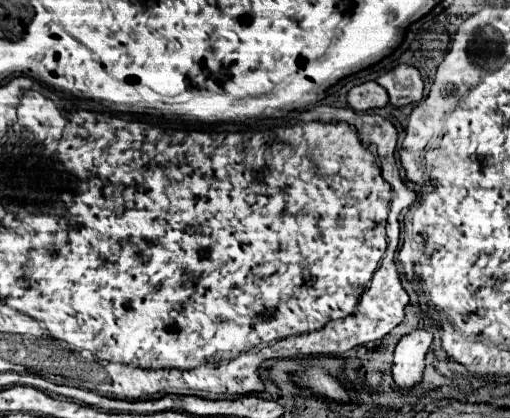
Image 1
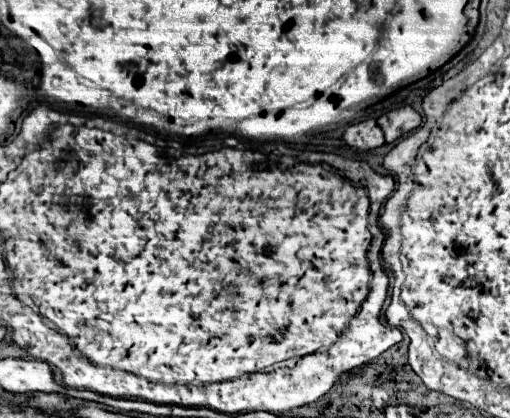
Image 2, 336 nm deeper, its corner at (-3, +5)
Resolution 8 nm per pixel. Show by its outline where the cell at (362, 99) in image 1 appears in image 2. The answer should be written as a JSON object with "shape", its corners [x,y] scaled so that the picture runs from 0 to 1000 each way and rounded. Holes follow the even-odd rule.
{"shape":[[[722,282],[714,292],[686,297],[675,316],[675,335],[682,340],[682,349],[706,354],[706,359],[725,359],[725,354],[753,344],[753,316],[745,311],[745,301],[733,282]]]}

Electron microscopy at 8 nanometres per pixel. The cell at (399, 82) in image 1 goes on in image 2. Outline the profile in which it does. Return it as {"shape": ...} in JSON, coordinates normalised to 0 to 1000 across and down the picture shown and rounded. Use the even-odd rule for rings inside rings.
{"shape":[[[780,254],[780,258],[769,258],[761,268],[753,268],[745,282],[741,282],[749,311],[753,311],[753,325],[757,325],[757,340],[773,340],[776,330],[800,321],[804,311],[820,306],[824,292],[827,292],[827,278],[808,258],[808,254]]]}

